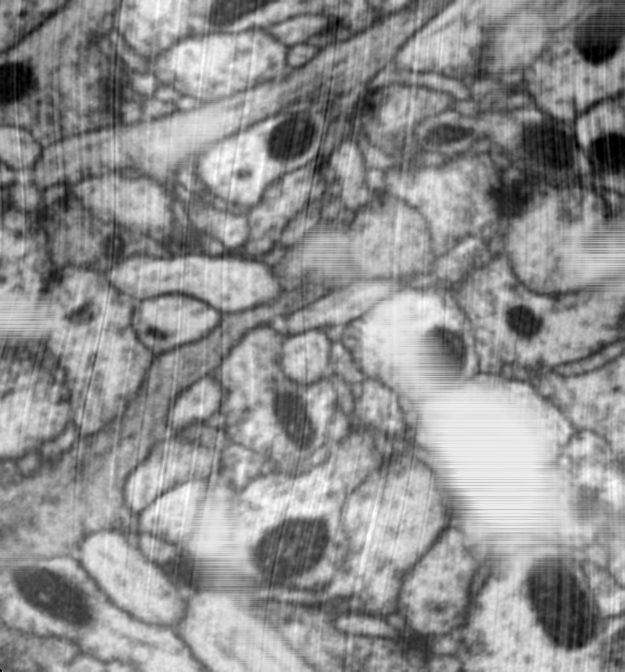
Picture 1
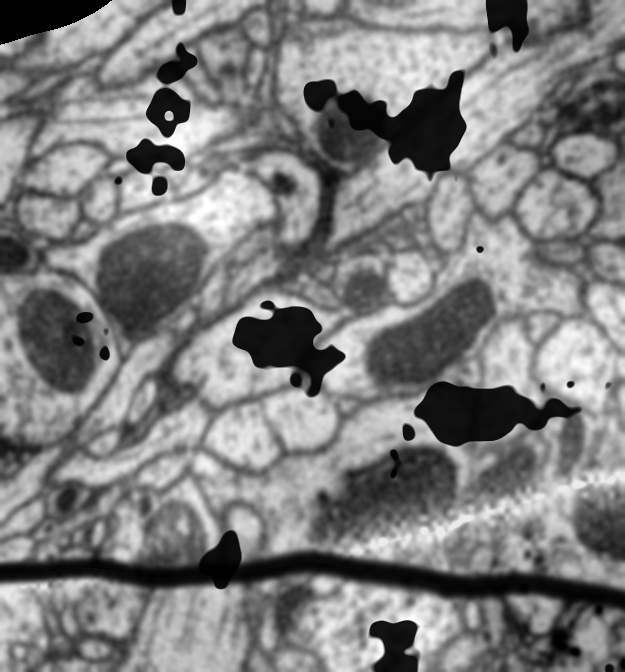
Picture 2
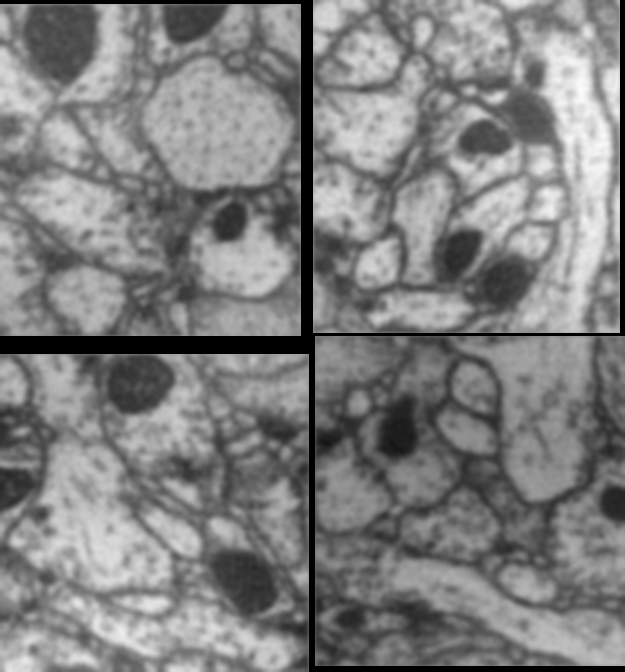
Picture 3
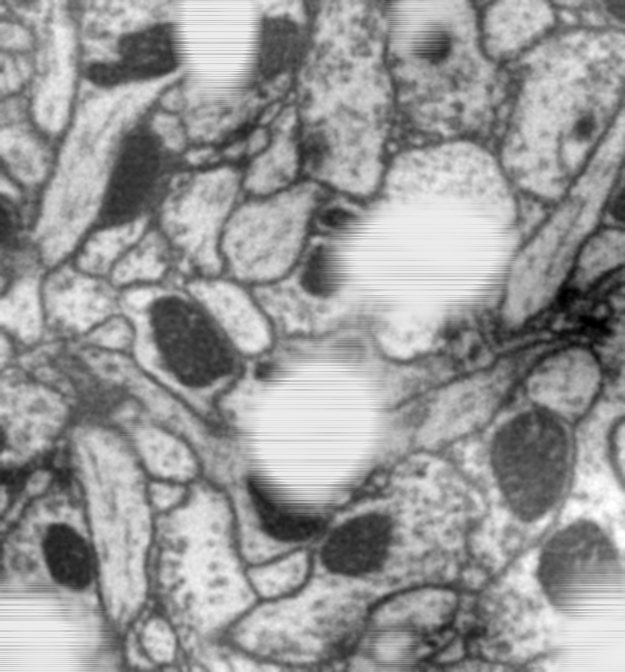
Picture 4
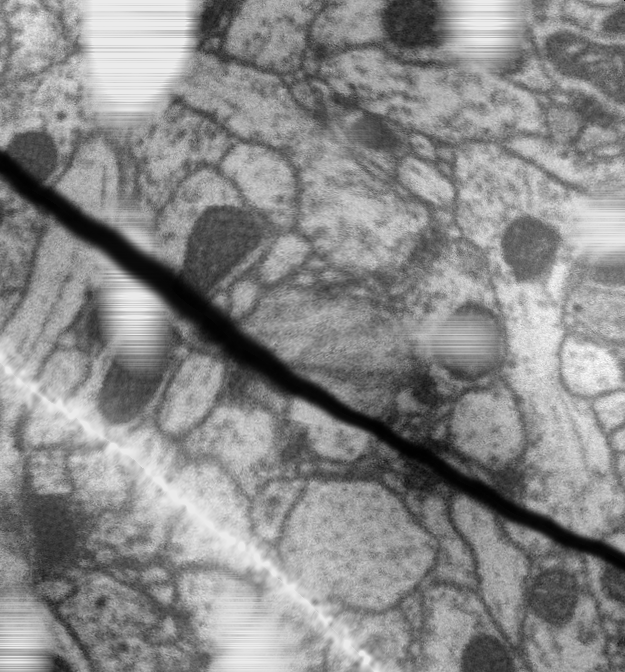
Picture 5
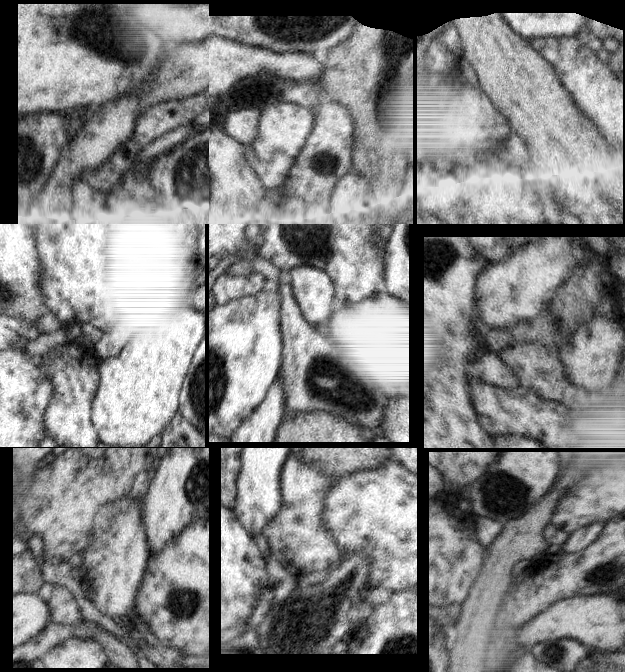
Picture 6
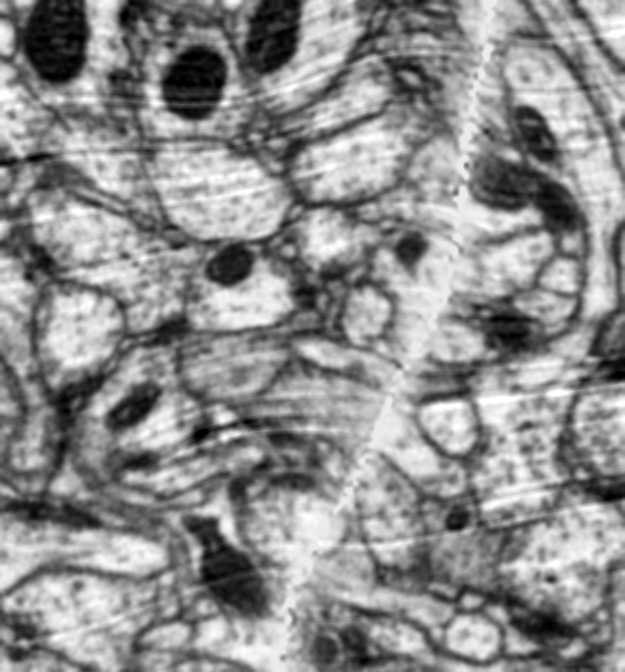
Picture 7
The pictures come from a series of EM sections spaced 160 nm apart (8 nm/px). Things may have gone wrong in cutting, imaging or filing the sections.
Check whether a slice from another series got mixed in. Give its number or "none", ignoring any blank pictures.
2

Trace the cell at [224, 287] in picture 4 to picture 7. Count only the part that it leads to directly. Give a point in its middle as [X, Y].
[368, 306]

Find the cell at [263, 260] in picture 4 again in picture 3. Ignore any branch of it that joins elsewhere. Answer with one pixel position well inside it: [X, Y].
[373, 131]

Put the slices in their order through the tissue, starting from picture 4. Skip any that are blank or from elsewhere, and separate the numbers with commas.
4, 5, 3, 7, 1, 6

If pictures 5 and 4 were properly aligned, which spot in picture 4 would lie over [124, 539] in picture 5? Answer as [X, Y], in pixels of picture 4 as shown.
[191, 193]

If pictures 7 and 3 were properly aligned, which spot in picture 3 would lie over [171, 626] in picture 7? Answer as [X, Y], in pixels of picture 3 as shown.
[179, 599]

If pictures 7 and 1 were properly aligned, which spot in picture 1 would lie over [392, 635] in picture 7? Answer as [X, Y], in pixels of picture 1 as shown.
[85, 120]

